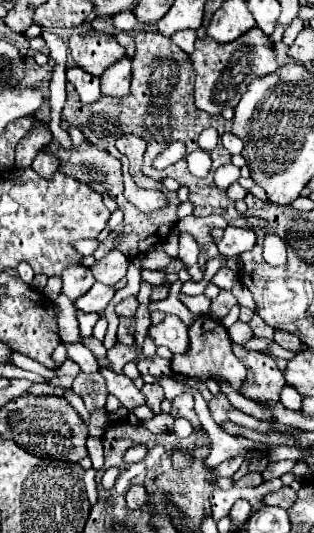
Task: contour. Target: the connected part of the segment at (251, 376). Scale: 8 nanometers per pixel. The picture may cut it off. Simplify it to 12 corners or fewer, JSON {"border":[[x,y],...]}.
{"border":[[232,348],[246,366],[240,394],[276,404],[284,374],[264,352]]}

